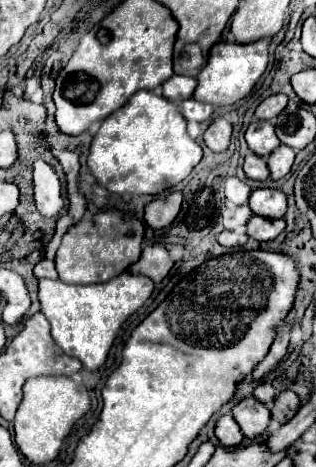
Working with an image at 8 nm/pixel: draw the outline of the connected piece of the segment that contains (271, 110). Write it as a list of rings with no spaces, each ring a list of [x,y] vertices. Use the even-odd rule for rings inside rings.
[[[271,95],[271,97],[267,97],[259,107],[257,107],[257,111],[255,111],[255,117],[257,119],[267,119],[267,121],[271,121],[271,119],[275,119],[285,107],[287,107],[287,95]]]

